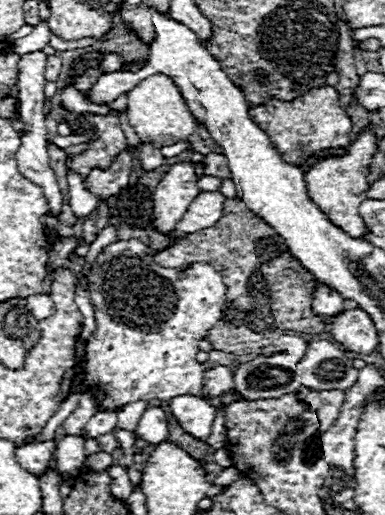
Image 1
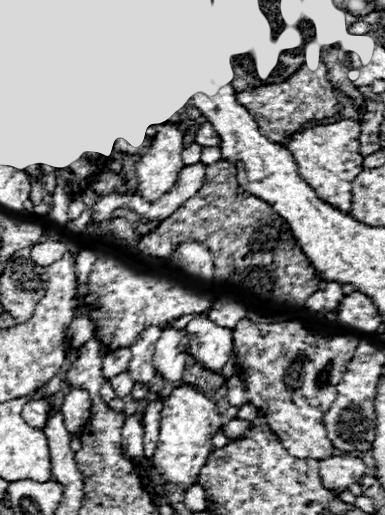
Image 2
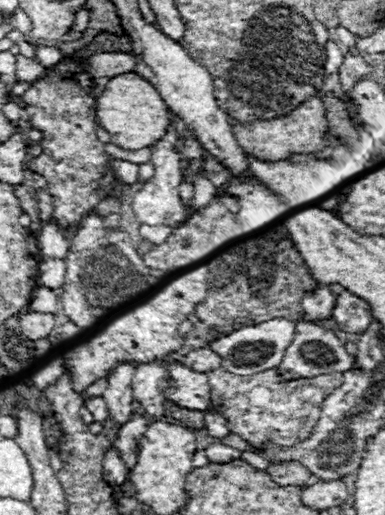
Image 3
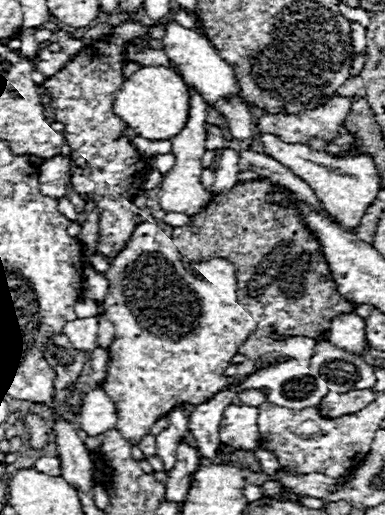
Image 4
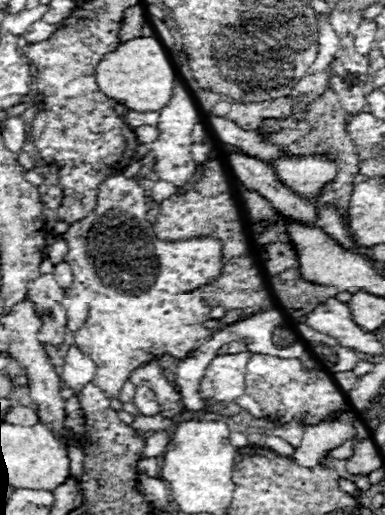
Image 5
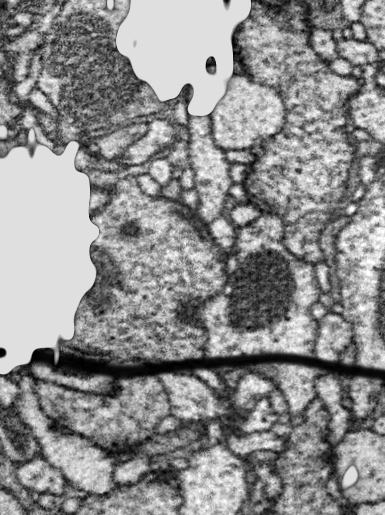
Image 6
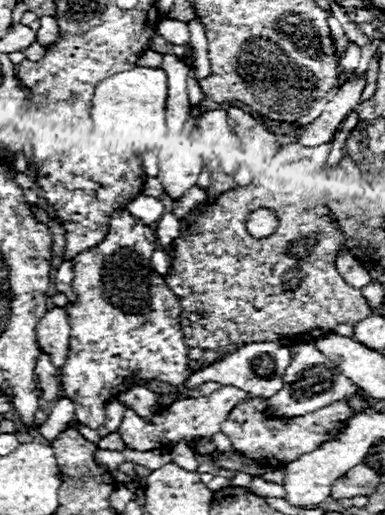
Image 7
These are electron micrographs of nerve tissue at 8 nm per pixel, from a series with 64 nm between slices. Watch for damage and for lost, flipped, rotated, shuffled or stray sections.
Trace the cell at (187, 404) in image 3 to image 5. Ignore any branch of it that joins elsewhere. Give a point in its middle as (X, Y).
(224, 382)

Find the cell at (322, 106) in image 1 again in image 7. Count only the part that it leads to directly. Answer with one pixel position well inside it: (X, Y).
(256, 143)

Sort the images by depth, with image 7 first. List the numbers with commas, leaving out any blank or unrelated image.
7, 6, 5, 4, 3, 2, 1

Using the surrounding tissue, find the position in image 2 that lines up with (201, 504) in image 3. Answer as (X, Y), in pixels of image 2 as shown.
(222, 482)

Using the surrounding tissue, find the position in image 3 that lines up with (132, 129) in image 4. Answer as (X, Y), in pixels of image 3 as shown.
(106, 138)

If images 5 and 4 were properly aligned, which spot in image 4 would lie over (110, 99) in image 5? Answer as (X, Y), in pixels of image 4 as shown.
(123, 128)

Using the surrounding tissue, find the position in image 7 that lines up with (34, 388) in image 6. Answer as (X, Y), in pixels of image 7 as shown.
(358, 407)

